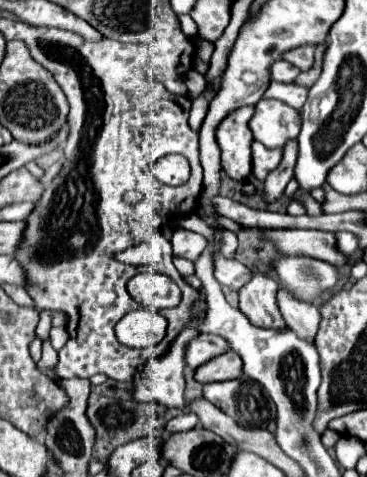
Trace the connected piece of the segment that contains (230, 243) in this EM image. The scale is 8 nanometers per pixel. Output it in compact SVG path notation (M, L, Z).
M223 230L222 247L220 253L225 258L234 258L238 247L238 239L235 233L229 230Z

